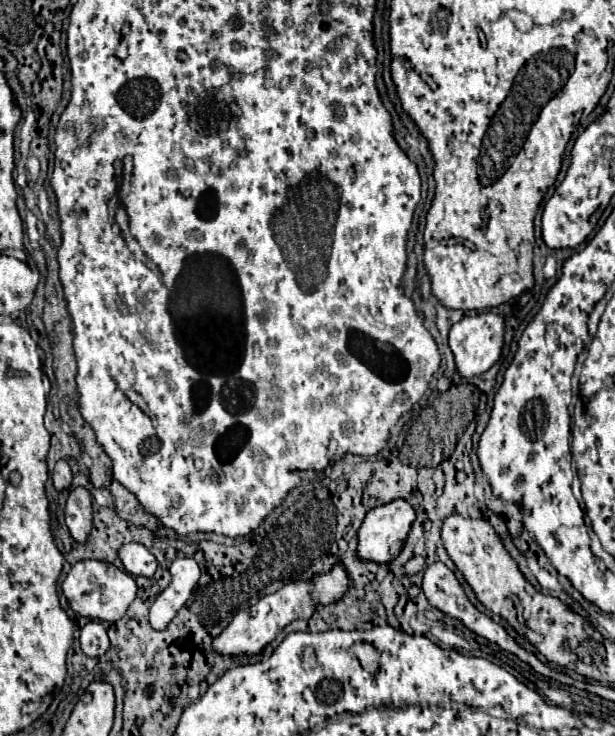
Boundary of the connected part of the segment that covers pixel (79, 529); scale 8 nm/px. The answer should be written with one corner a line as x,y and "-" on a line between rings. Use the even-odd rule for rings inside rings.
76,487
70,491
64,507
64,519
72,537
84,543
92,529
92,495
88,489

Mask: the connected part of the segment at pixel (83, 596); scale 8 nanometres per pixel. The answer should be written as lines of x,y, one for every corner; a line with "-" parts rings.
78,561
70,573
66,575
62,583
62,591
70,603
70,607
82,615
90,617
94,621
118,621
126,615
126,609
136,599
136,583
132,575
126,571
114,567
106,561

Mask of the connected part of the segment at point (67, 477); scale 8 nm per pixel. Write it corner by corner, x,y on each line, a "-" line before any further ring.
64,459
56,461
54,473
52,473
52,481
54,481
54,487
58,491
64,491
64,489
70,487
70,483
72,483
72,471
70,471
68,461
64,461

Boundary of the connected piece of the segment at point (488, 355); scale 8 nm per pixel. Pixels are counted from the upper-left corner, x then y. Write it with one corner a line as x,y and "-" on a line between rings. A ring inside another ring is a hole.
478,313
478,315
462,317
458,323
450,327
448,345
454,353
456,371
460,377
480,375
500,359
502,345
504,345
504,319
496,313

